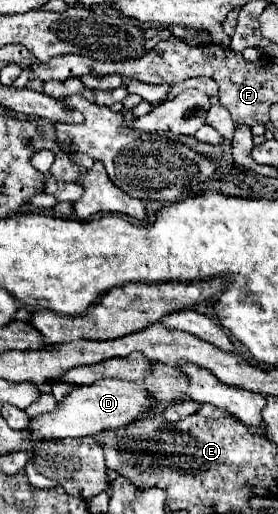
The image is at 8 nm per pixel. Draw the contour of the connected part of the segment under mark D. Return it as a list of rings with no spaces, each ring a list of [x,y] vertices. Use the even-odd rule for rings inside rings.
[[[99,380],[91,386],[77,386],[73,388],[63,402],[57,402],[55,410],[43,412],[31,418],[27,432],[35,436],[35,440],[61,440],[67,436],[83,438],[83,436],[97,436],[105,428],[121,428],[137,420],[141,414],[151,414],[153,408],[149,404],[153,396],[141,390],[137,382],[125,380]]]

